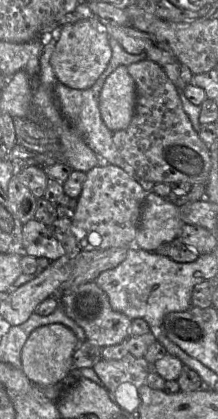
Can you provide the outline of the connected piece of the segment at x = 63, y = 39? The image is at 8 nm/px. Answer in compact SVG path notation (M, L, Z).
M88 16L59 26L50 62L59 83L70 88L87 89L104 72L111 56L110 36L105 25L98 17Z

